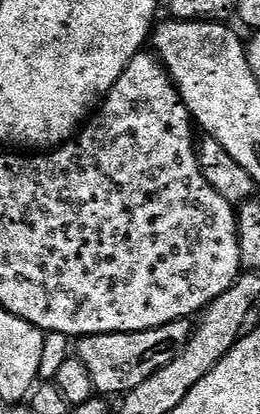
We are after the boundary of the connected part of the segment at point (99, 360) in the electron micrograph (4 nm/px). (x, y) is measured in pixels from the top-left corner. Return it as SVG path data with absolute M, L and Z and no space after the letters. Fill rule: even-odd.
M189 320L173 321L164 327L156 327L148 331L135 333L105 333L83 337L77 342L76 356L84 367L88 367L88 375L92 375L92 383L99 394L118 393L125 395L132 387L140 387L144 379L156 375L160 367L168 367L176 355L184 351L192 332Z

